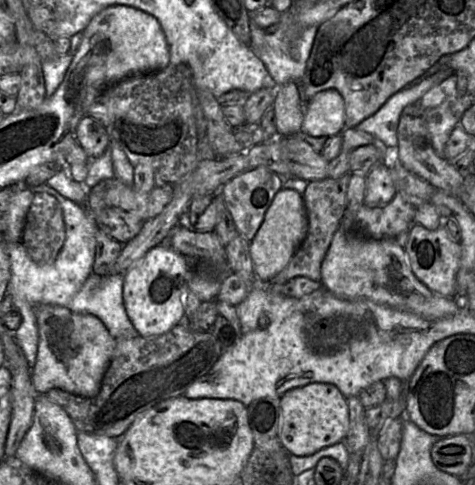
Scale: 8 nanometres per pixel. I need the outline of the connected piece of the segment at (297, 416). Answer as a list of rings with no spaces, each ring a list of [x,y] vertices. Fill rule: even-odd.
[[[313,383],[288,391],[280,397],[279,440],[294,456],[311,456],[343,442],[349,430],[348,399],[333,384]]]

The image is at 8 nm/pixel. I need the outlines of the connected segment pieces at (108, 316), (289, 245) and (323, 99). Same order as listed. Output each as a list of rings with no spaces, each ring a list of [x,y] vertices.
[[[17,182],[9,187],[27,187],[33,193],[45,192],[55,196],[61,205],[65,225],[63,247],[51,264],[40,265],[34,262],[22,242],[10,242],[4,238],[4,248],[9,257],[11,271],[7,292],[13,299],[12,309],[17,309],[21,314],[21,324],[14,331],[14,340],[23,351],[30,368],[32,369],[36,363],[38,351],[39,333],[35,307],[40,304],[54,304],[68,307],[76,313],[92,314],[104,323],[115,340],[136,337],[138,332],[129,319],[123,302],[125,275],[101,276],[92,272],[99,228],[88,210],[88,198],[85,209],[46,183],[27,186],[24,182]]]
[[[292,189],[279,190],[267,209],[259,230],[249,244],[256,278],[269,283],[283,270],[306,237],[307,230],[308,221],[302,195]]]
[[[335,89],[321,91],[308,100],[302,131],[315,137],[330,137],[345,129],[345,103]]]

